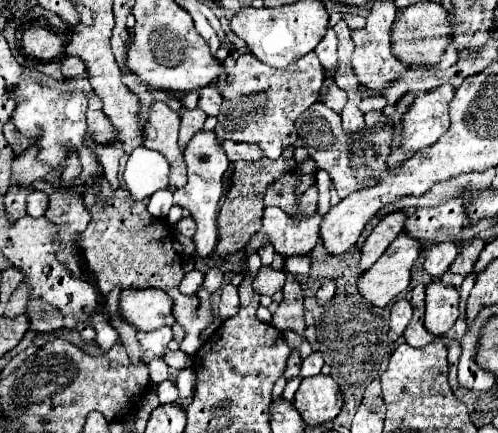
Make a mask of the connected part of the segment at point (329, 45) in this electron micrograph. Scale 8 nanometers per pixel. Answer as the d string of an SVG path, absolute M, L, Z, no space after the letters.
M332 28L326 32L326 36L320 40L320 44L314 48L322 68L326 74L334 74L338 70L338 54L336 54L336 34Z

